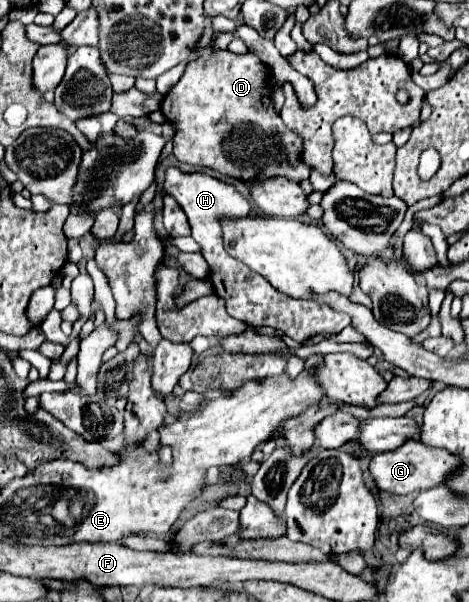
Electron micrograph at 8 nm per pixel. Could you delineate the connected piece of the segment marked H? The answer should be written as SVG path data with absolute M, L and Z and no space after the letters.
M170 167L166 171L166 181L164 189L168 195L172 195L184 213L188 215L190 227L192 227L192 237L200 245L200 253L210 265L210 279L214 285L216 295L220 295L226 301L228 315L234 319L246 323L246 327L274 327L292 337L294 341L304 341L308 337L314 337L318 333L330 331L330 333L340 333L344 327L350 325L348 315L340 311L332 311L328 305L316 303L316 301L300 301L300 299L290 299L282 295L280 291L272 289L268 281L260 275L256 275L252 269L248 269L244 263L236 261L234 257L228 255L224 245L222 245L222 219L238 219L238 217L248 217L252 215L252 205L244 195L240 195L232 185L218 181L206 173L192 173L186 175L176 167Z

